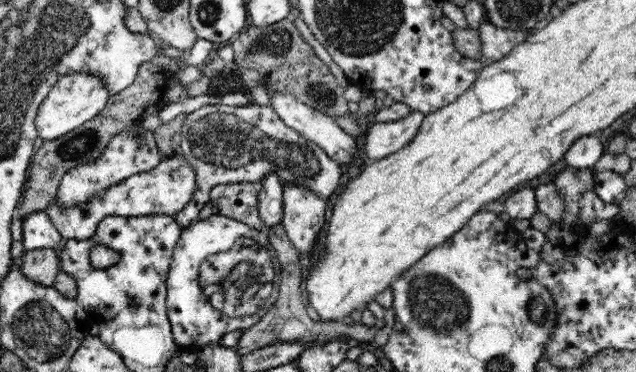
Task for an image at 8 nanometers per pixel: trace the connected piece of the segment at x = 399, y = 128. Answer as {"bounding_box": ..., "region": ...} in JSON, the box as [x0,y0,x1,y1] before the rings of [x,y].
{"bounding_box":[363,111,425,162],"region":[[[413,111],[407,118],[371,125],[363,146],[367,162],[381,160],[407,146],[419,132],[425,116],[423,112]]]}

